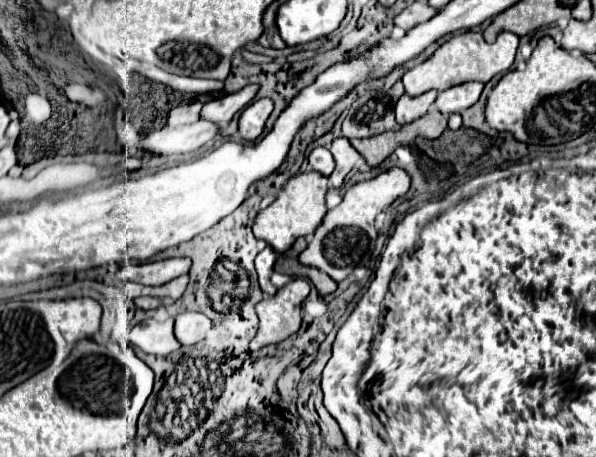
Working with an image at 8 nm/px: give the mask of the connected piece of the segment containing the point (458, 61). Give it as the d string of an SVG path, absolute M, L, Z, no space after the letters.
M480 32L454 34L426 62L408 70L402 76L402 82L404 82L404 88L408 88L406 92L410 92L412 96L418 96L418 94L428 92L428 90L442 92L442 90L448 90L456 84L464 84L470 80L478 80L478 82L486 84L496 74L506 72L512 66L514 56L516 56L516 48L518 48L518 36L512 32L500 32L498 40L494 44L488 44Z

